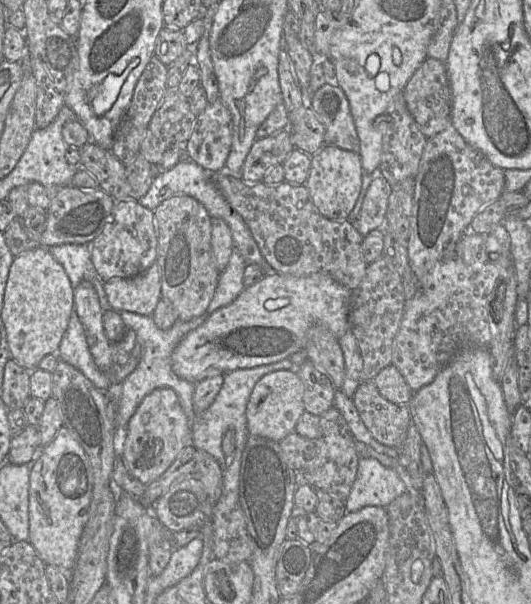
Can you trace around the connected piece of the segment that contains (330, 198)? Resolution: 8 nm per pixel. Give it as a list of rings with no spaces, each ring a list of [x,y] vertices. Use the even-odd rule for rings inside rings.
[[[325,145],[316,154],[310,156],[310,172],[304,185],[308,188],[314,205],[328,219],[335,221],[348,219],[362,186],[364,171],[360,155],[337,146]]]

